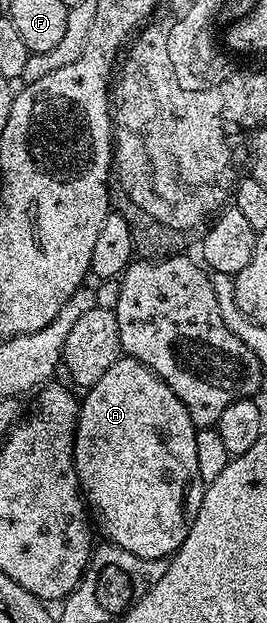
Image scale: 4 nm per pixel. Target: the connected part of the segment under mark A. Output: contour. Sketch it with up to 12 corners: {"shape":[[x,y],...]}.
{"shape":[[115,364],[77,473],[110,543],[165,554],[201,503],[194,430]]}

